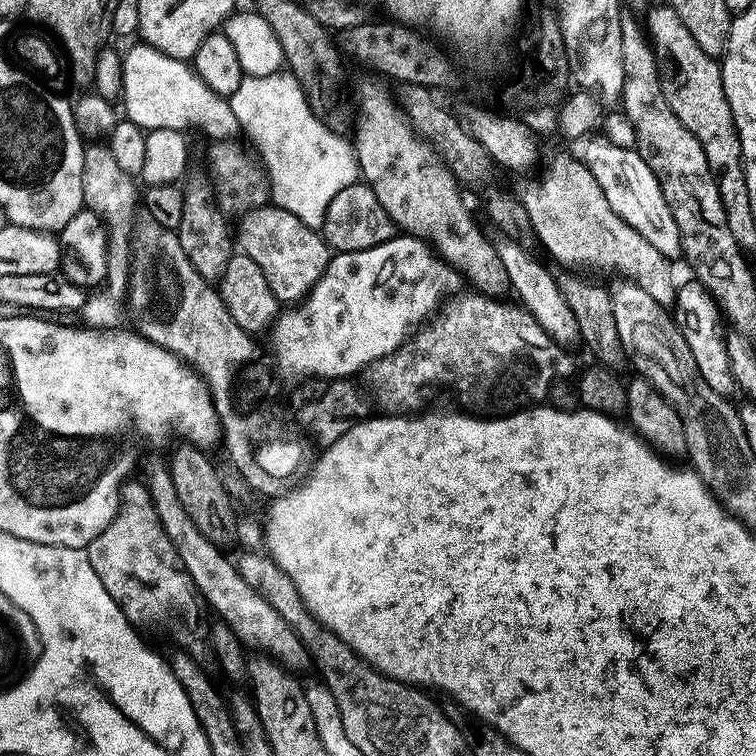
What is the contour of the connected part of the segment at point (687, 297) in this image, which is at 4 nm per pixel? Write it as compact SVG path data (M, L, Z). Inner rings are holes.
M695 278L689 280L689 284L681 283L676 293L675 307L684 311L684 321L679 321L678 328L692 351L694 362L697 363L699 379L720 397L728 398L731 392L737 391L737 387L728 361L726 336L725 333L720 333L722 312L712 292L704 284Z

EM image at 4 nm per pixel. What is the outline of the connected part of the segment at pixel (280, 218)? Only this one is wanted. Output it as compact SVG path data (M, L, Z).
M271 202L261 203L259 206L252 206L247 209L248 212L240 220L240 225L235 225L234 240L238 245L239 251L248 255L254 260L255 265L262 270L265 275L269 288L280 302L294 302L303 297L309 289L313 287L320 279L321 273L328 268L330 259L330 249L324 243L324 237L317 229L306 226L306 222L302 222L298 218L294 218L294 214L290 214L290 210L282 210L277 208Z

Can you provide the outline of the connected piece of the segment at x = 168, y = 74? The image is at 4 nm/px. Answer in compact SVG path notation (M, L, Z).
M143 42L136 43L128 52L123 55L122 103L126 108L127 119L132 120L140 128L147 131L154 129L178 129L180 131L189 130L192 126L202 128L212 136L211 139L229 139L235 130L239 129L239 122L234 116L231 103L216 92L210 90L200 76L183 60L170 58L164 52L158 51L152 45Z

